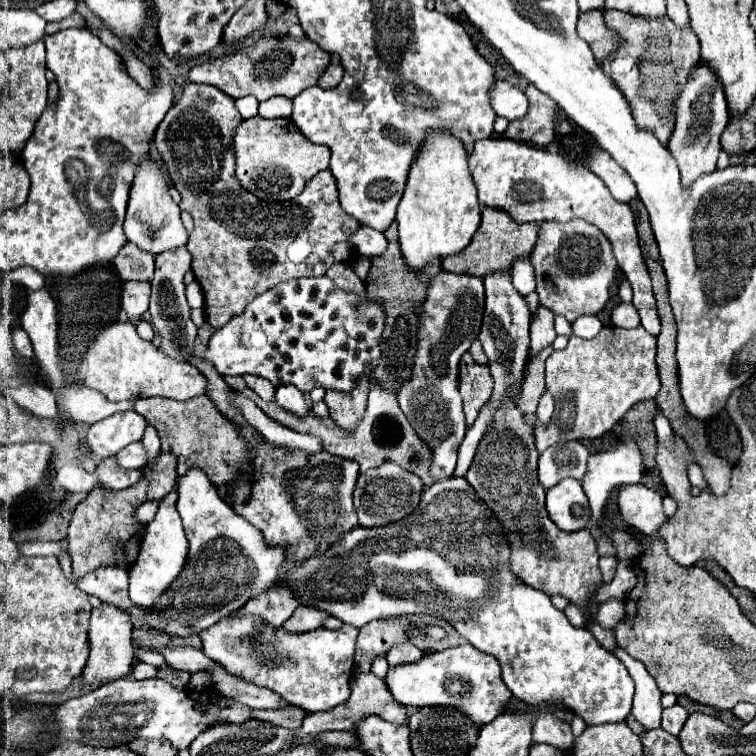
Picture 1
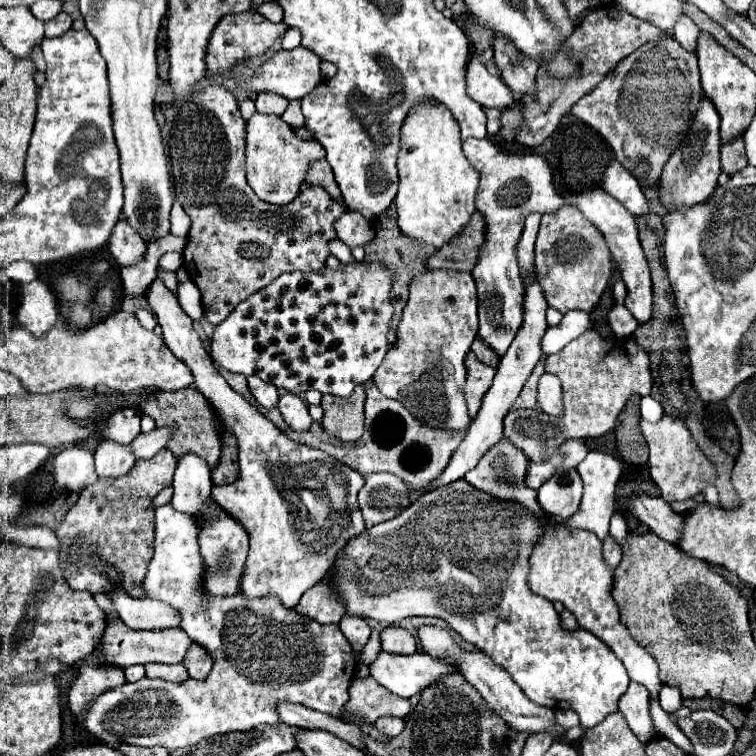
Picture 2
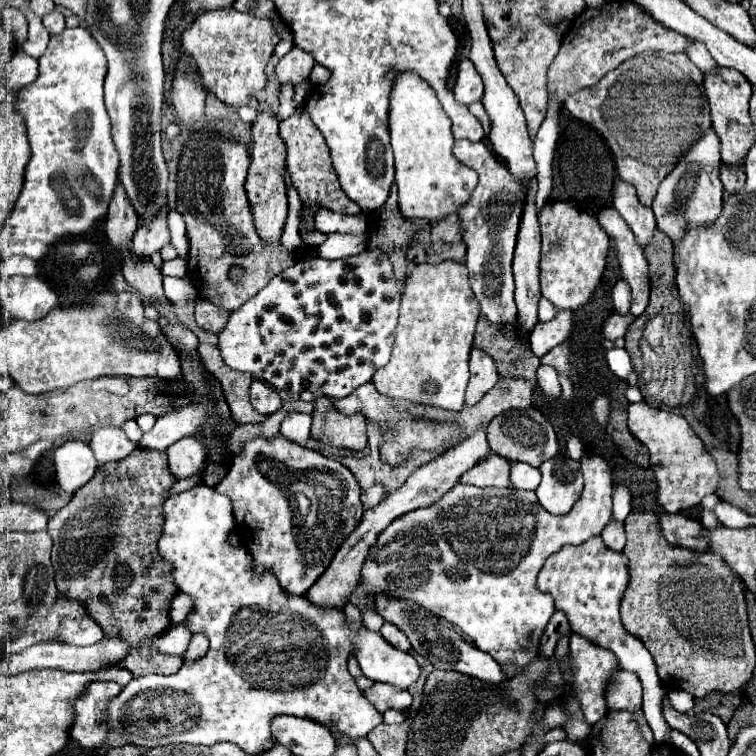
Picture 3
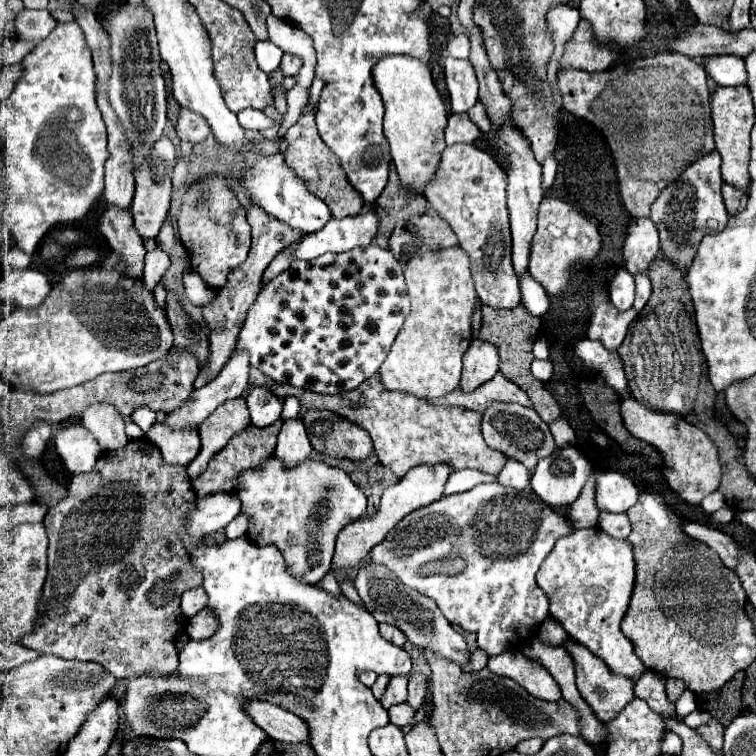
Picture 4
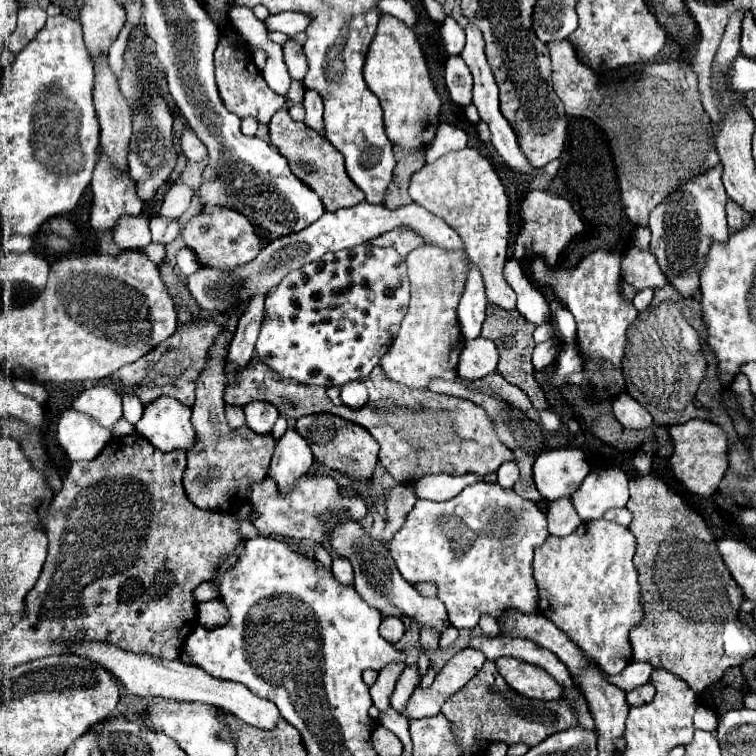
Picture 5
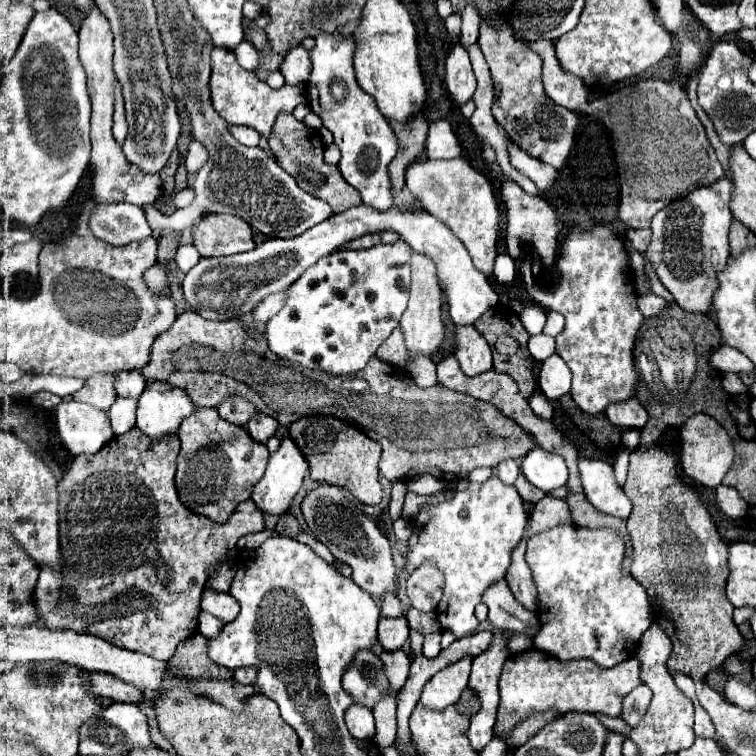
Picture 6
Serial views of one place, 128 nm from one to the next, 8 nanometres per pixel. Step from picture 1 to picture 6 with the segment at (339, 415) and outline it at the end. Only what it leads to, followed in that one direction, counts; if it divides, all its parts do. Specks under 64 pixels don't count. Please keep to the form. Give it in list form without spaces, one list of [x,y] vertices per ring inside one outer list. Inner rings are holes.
[[[304,416],[290,426],[290,436],[310,462],[312,480],[342,486],[350,490],[362,504],[380,504],[382,486],[378,480],[378,460],[382,448],[378,442],[332,416]]]

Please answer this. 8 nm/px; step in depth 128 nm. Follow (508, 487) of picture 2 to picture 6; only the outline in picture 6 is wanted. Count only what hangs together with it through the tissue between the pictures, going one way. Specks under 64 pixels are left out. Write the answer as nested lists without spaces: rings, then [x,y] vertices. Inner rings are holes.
[[[422,474],[422,476],[408,482],[408,490],[414,494],[420,494],[420,496],[434,496],[434,494],[446,492],[450,488],[454,490],[454,486],[448,486],[446,482],[436,480],[432,474]]]

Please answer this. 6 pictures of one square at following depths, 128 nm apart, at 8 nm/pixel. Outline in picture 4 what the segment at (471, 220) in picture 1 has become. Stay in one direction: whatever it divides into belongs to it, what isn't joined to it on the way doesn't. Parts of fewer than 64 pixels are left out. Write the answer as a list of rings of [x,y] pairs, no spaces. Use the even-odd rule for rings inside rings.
[[[388,56],[374,66],[374,84],[384,100],[384,136],[390,142],[392,162],[400,176],[400,186],[408,194],[424,196],[426,186],[436,176],[444,142],[444,128],[448,120],[446,106],[434,86],[430,70],[410,56]]]

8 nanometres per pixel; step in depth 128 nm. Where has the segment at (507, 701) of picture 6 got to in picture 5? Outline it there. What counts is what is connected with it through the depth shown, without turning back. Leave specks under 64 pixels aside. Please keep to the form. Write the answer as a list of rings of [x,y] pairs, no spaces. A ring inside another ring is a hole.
[[[502,656],[494,662],[504,680],[522,696],[536,700],[562,700],[564,688],[544,668],[522,662],[518,658]],[[632,662],[628,664],[628,668],[622,674],[616,676],[608,676],[608,682],[616,684],[618,688],[622,688],[624,692],[630,692],[632,688],[638,688],[642,684],[646,684],[646,680],[650,680],[652,674],[652,666],[644,664],[644,662]]]

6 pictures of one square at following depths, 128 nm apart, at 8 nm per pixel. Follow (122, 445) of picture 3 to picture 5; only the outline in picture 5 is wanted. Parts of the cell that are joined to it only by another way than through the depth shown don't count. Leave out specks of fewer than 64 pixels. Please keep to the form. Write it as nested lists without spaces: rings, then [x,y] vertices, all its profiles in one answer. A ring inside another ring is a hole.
[[[106,386],[84,390],[72,400],[72,406],[78,412],[92,416],[96,422],[100,422],[110,432],[114,430],[116,420],[122,418],[122,398],[116,394],[116,390],[106,388]]]

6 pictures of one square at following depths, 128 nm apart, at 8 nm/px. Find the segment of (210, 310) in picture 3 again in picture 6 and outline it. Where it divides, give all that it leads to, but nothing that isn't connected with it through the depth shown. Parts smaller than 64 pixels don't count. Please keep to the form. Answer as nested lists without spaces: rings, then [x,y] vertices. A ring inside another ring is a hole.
[[[198,408],[182,422],[178,438],[182,442],[176,472],[180,500],[192,512],[204,514],[220,524],[226,522],[236,506],[250,498],[254,484],[262,480],[270,456],[268,448],[256,444],[244,428],[220,418],[216,408]]]

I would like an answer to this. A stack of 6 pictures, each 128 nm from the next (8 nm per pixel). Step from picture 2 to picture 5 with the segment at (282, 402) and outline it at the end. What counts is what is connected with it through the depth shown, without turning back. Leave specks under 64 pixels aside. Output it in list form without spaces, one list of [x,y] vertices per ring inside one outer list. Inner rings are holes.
[[[294,426],[276,442],[276,450],[270,462],[270,478],[276,480],[282,492],[288,492],[296,480],[310,470],[314,464],[312,450],[308,442],[296,432]]]

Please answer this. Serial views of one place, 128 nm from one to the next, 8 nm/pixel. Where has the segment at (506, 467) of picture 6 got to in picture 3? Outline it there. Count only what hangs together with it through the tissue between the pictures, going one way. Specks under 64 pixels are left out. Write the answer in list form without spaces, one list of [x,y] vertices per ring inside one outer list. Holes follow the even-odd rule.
[[[512,462],[512,472],[510,472],[514,488],[520,490],[536,490],[540,484],[540,470],[524,464],[524,462]]]

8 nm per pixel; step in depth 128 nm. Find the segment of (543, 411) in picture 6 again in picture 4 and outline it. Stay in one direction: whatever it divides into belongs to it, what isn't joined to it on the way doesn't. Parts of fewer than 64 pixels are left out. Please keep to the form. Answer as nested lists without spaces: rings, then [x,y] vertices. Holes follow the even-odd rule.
[[[562,418],[556,420],[556,422],[552,422],[552,424],[550,424],[550,430],[552,430],[552,436],[554,436],[558,448],[566,448],[566,446],[572,446],[572,444],[576,442],[574,430],[572,430],[572,428],[568,426],[568,422],[562,420]]]

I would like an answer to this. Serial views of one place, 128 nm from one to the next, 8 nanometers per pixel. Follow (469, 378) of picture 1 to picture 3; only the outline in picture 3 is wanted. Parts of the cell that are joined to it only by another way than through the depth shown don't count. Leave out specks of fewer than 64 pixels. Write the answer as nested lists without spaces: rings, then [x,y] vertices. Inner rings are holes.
[[[472,348],[470,352],[470,382],[466,388],[466,404],[474,406],[482,400],[482,396],[492,390],[498,382],[498,372],[494,360],[484,352]]]

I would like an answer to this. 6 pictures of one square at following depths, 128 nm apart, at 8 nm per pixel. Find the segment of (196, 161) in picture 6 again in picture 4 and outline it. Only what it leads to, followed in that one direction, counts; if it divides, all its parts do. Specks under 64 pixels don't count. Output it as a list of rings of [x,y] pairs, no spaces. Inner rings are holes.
[[[180,108],[176,124],[176,134],[180,140],[190,140],[192,144],[198,144],[208,136],[208,132],[208,122],[202,116],[192,114],[188,108]]]

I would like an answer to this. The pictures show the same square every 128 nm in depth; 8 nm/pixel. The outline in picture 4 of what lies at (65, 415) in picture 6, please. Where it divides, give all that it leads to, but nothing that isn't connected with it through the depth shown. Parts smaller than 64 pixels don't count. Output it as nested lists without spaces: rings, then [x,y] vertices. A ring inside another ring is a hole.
[[[74,424],[74,426],[66,426],[58,430],[54,442],[56,442],[58,456],[64,462],[64,468],[72,476],[92,472],[102,452],[94,436],[82,424]]]

